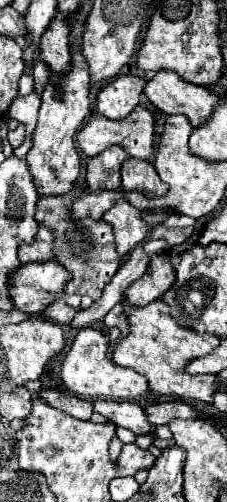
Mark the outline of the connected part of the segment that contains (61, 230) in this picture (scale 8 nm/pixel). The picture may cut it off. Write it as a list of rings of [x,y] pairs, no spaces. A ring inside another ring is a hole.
[[[73,185],[71,191],[67,191],[63,197],[39,197],[37,199],[37,211],[35,219],[39,225],[49,227],[55,237],[55,261],[61,263],[69,273],[71,281],[65,285],[65,293],[79,293],[89,295],[91,299],[99,299],[103,287],[111,281],[115,271],[121,265],[119,253],[115,251],[115,235],[111,233],[111,225],[107,225],[103,219],[99,221],[75,221],[71,217],[71,205],[81,193],[87,189],[79,189]],[[87,233],[87,237],[85,237]]]

